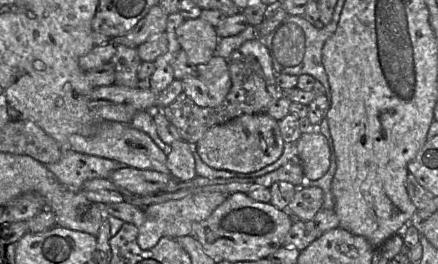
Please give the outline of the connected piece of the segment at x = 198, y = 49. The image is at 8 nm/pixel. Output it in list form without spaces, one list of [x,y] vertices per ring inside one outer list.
[[[201,18],[185,19],[175,31],[180,47],[191,64],[205,64],[215,55],[220,38],[207,21]]]

